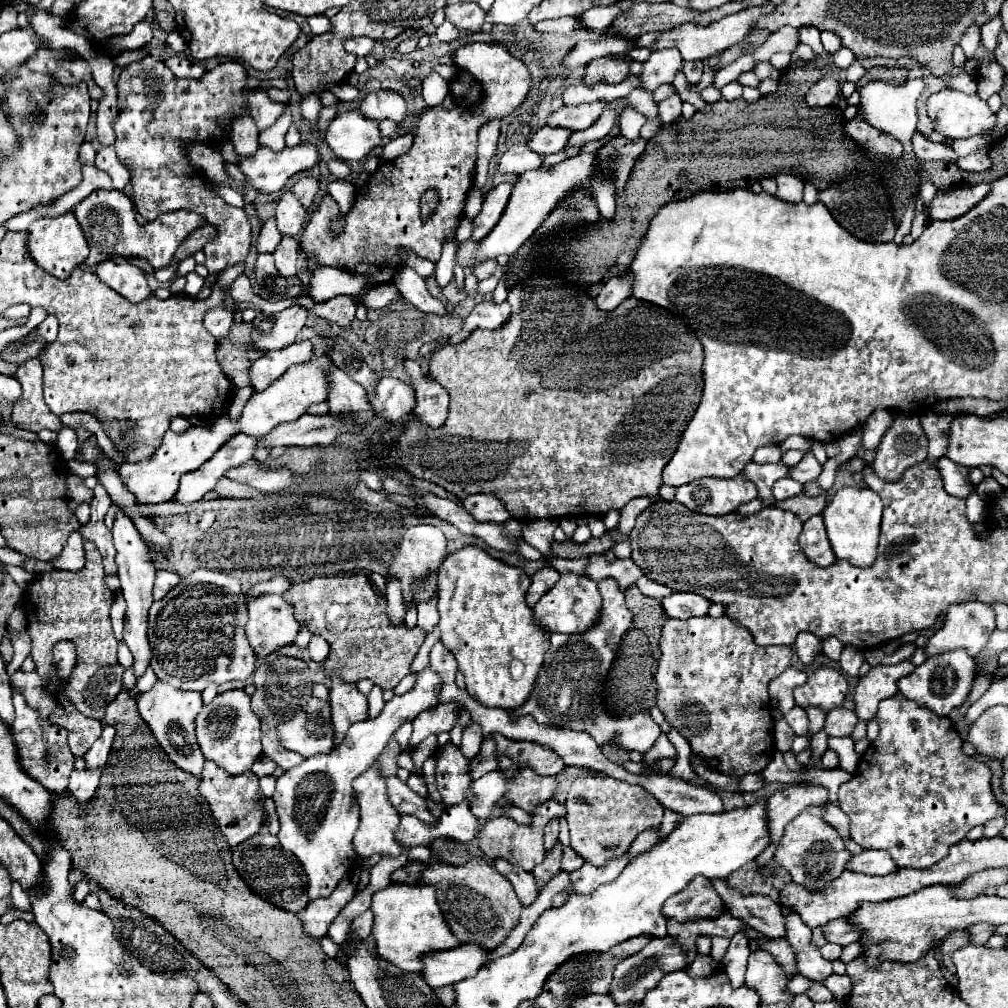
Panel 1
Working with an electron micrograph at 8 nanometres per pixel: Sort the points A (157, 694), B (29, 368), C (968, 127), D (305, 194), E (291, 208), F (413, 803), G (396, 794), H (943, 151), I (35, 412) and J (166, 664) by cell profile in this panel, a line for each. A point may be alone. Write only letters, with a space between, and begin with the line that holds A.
A
B I
C
D
E
F G
H
J

